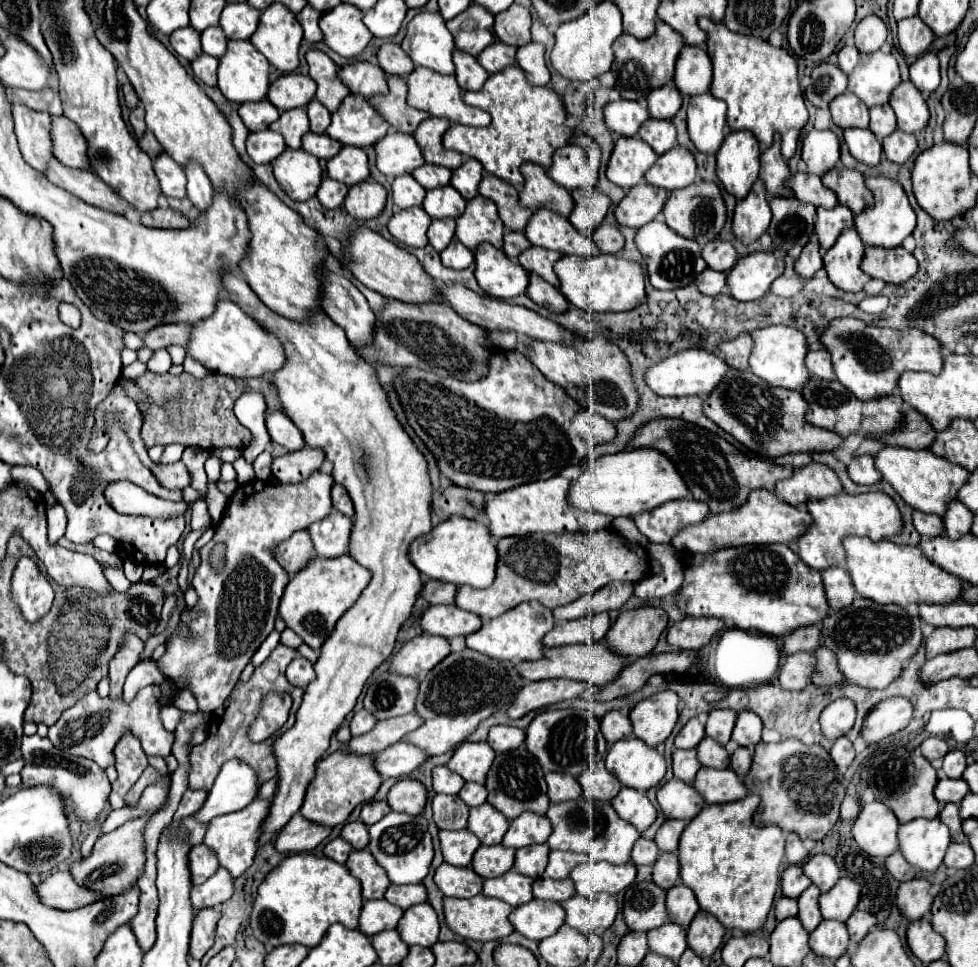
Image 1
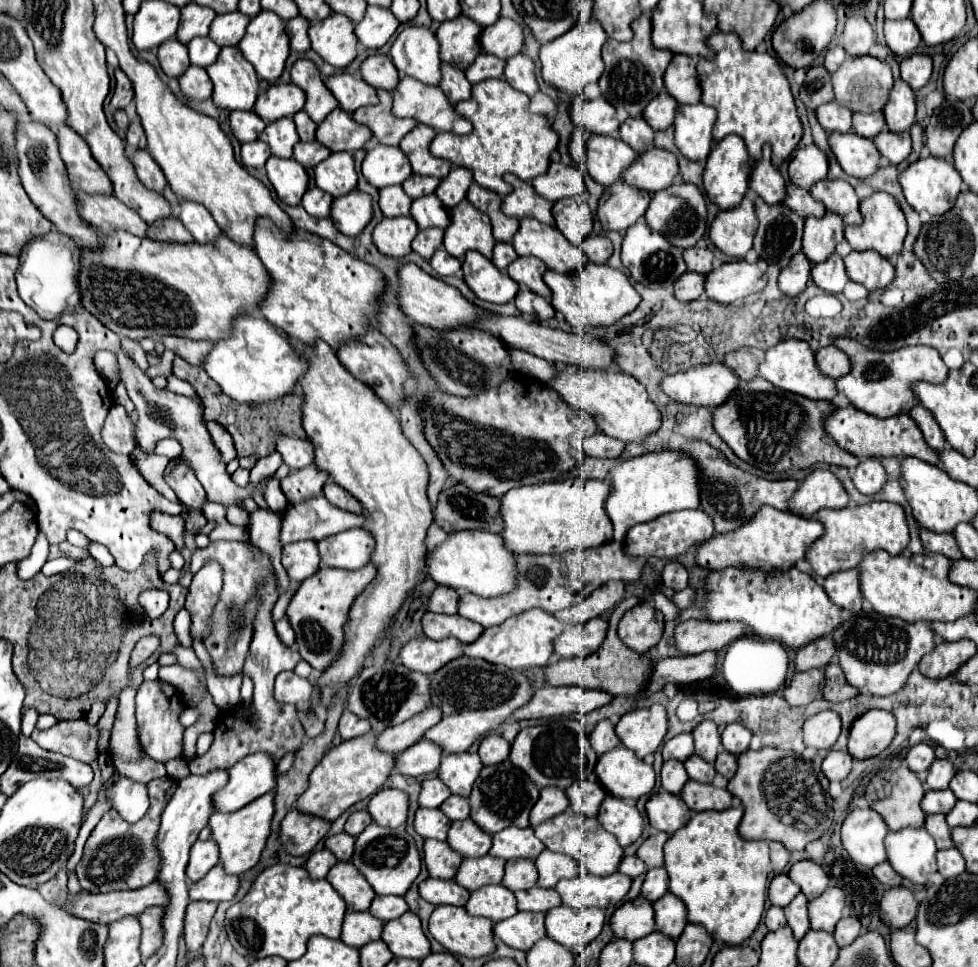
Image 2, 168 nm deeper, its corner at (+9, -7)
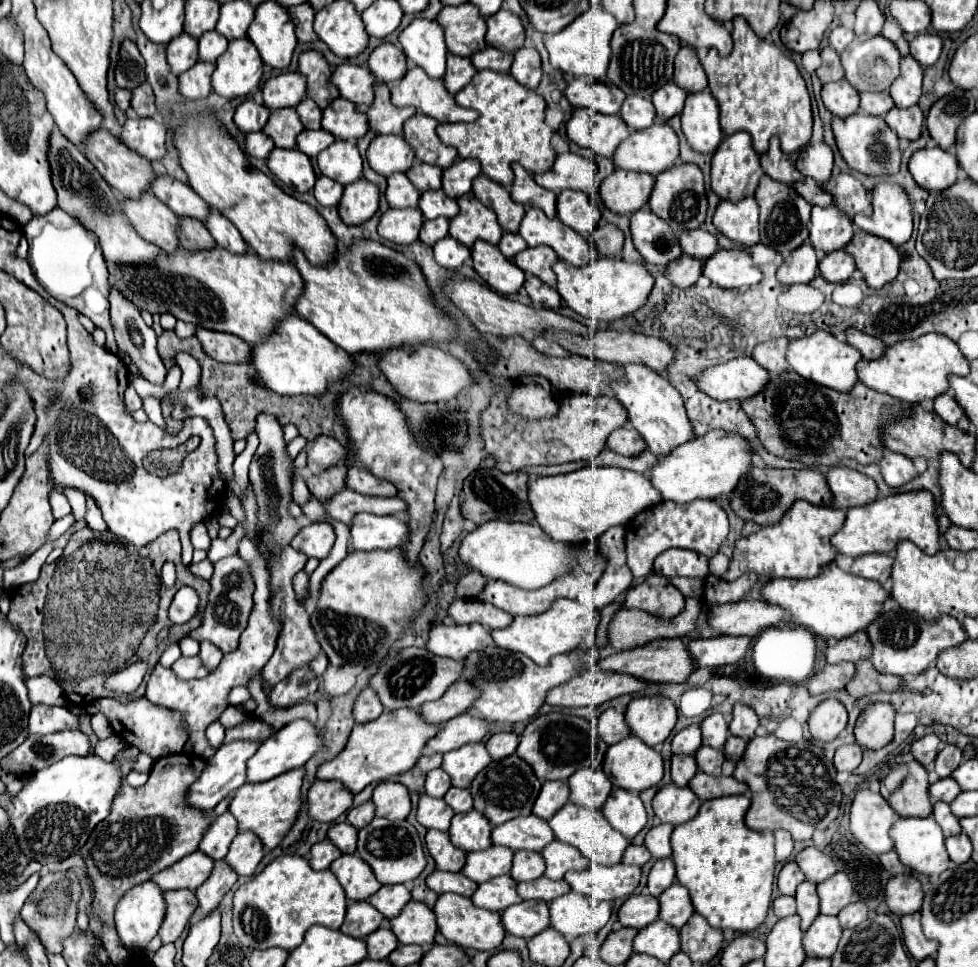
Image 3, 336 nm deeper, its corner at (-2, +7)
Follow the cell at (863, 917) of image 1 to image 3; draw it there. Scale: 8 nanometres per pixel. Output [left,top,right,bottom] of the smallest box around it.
[837,902,867,928]

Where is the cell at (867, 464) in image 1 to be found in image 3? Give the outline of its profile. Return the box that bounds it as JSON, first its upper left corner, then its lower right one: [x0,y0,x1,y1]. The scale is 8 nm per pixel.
[879,450,919,488]

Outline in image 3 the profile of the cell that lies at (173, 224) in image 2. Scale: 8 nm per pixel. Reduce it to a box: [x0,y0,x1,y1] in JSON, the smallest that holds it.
[179,218,217,252]

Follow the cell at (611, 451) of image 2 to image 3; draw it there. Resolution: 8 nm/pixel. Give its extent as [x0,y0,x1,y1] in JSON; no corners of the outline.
[607,428,647,456]

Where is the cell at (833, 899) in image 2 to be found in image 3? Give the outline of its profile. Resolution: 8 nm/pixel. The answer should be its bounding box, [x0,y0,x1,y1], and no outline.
[817,872,853,916]

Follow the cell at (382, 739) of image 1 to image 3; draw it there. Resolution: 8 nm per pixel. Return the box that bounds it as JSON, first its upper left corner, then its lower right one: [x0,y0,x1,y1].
[421,680,481,722]

